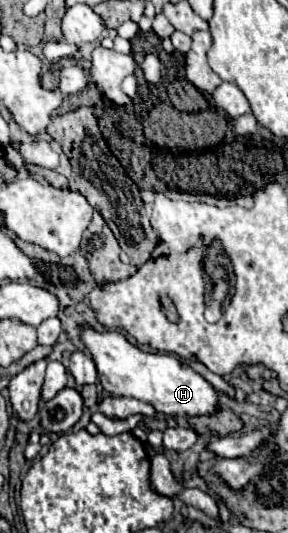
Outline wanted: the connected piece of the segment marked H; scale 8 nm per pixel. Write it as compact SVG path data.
M85 328L81 338L93 354L101 386L113 396L143 400L165 416L211 416L219 410L219 392L181 358L173 354L143 352L119 332Z

